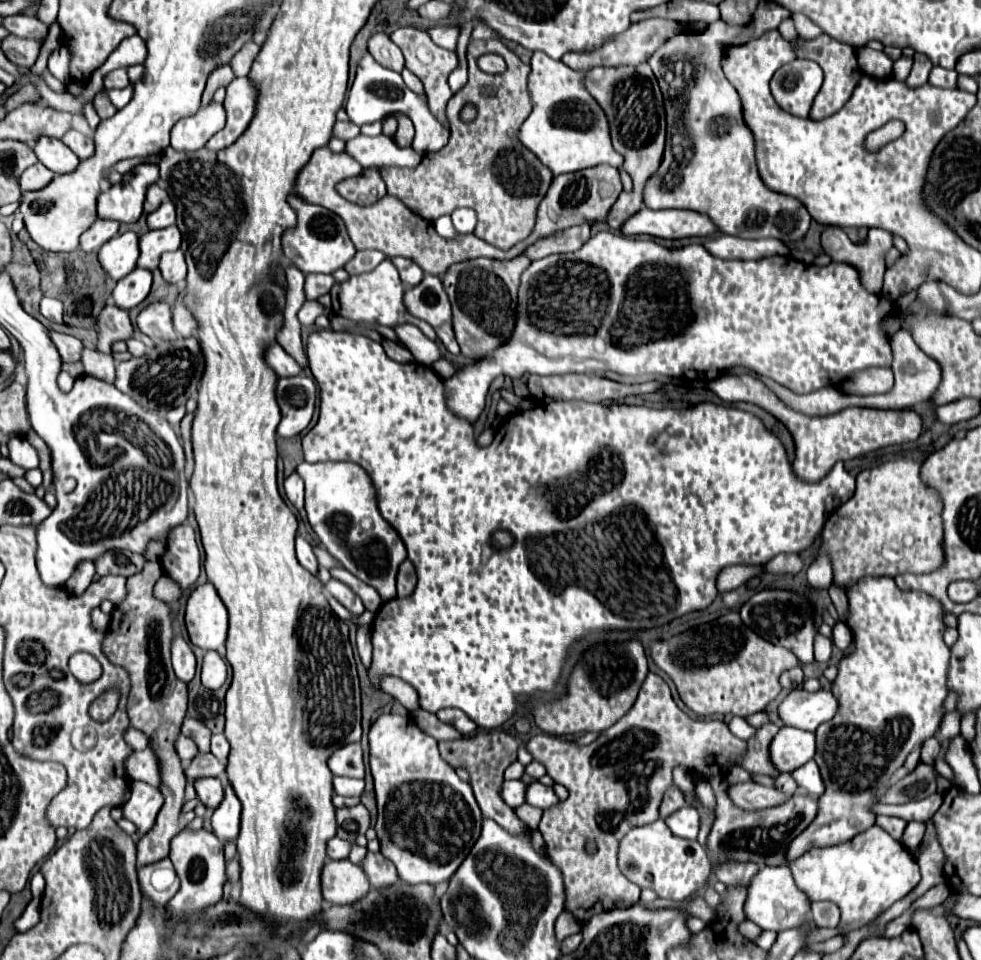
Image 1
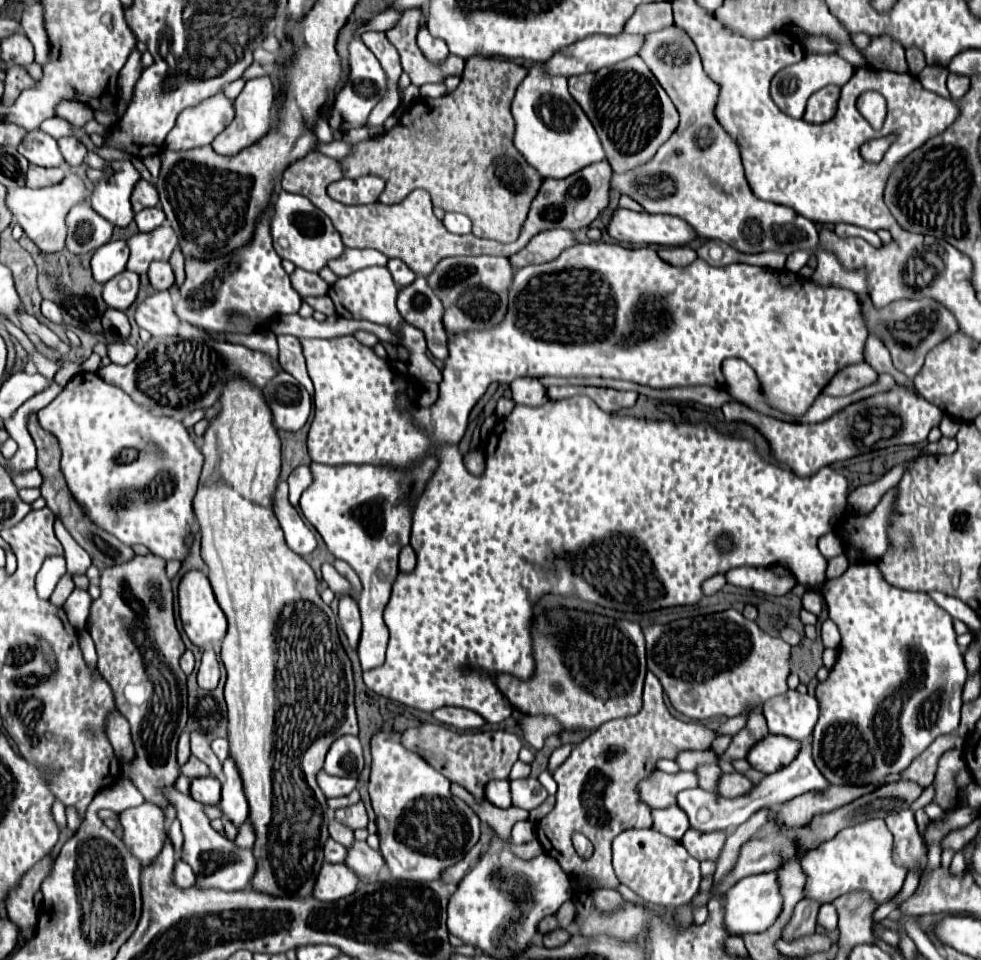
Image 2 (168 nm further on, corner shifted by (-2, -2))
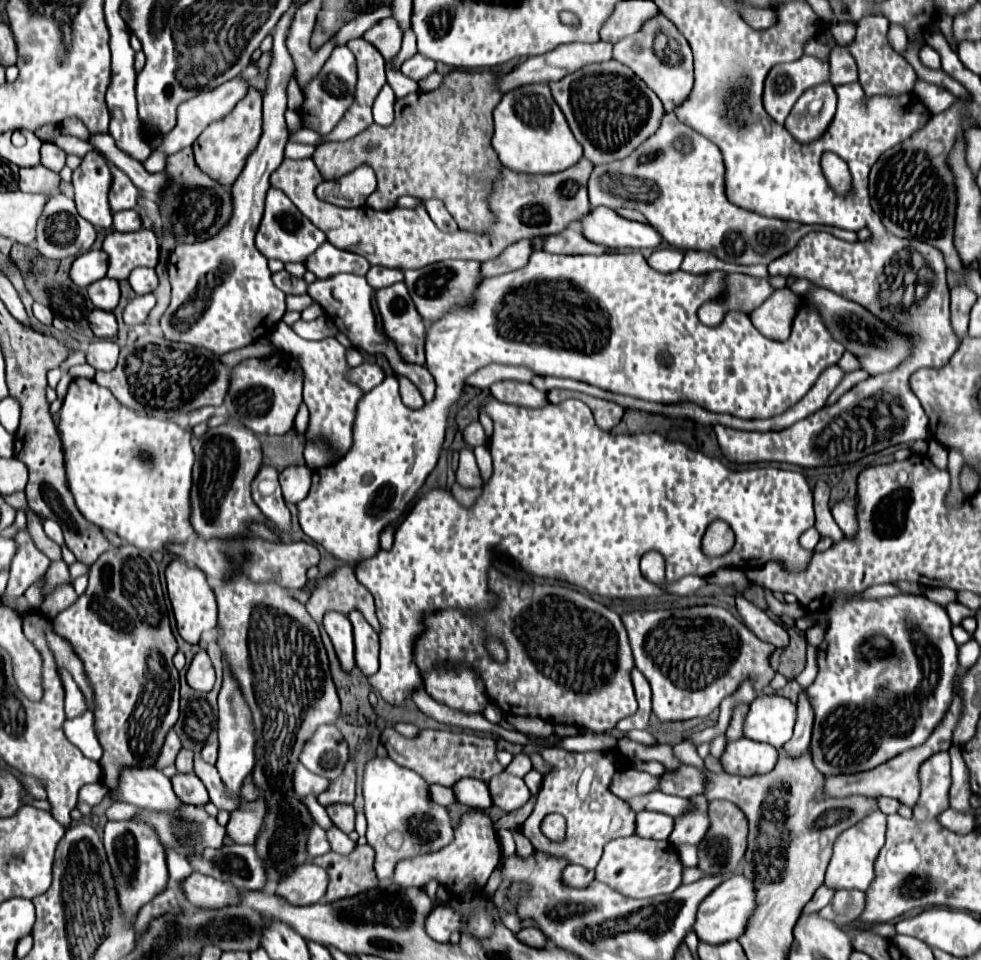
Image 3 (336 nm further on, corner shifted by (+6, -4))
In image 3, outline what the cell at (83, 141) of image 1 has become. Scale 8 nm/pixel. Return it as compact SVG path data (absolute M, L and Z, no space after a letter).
M45 142L41 146L41 164L47 166L49 170L61 172L65 168L65 160L67 160L67 152L63 152L57 144Z

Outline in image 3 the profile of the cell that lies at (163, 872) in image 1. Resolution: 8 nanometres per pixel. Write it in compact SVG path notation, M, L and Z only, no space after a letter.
M193 872L181 882L183 892L187 894L187 900L193 906L201 908L219 908L219 906L231 906L237 902L237 888L233 888L229 882L221 882L217 878Z

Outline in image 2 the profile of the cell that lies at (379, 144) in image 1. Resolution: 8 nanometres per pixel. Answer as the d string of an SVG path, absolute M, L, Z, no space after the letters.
M329 142L329 144L317 144L313 150L325 154L329 158L341 160L351 152L351 144L347 144L347 142Z

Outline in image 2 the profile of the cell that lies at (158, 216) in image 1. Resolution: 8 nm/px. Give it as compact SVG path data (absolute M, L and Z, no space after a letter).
M147 208L147 210L141 210L139 214L135 214L135 222L137 222L137 228L139 232L151 232L153 228L161 226L165 222L165 214L161 208Z

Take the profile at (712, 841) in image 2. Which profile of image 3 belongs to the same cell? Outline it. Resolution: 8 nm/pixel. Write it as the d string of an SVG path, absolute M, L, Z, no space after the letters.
M697 796L691 798L697 806L697 810L685 814L683 818L675 820L675 828L669 836L669 842L673 846L683 846L683 844L691 844L697 846L701 842L701 838L705 838L707 830L709 830L709 818L705 816L707 810L707 798L705 796Z

